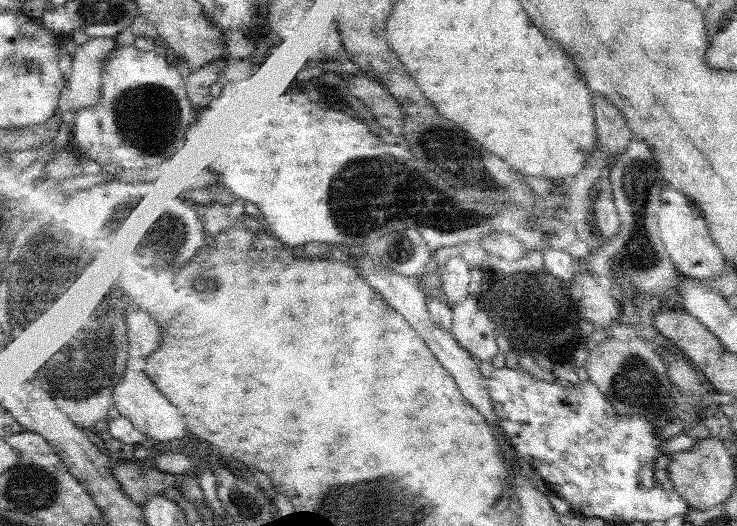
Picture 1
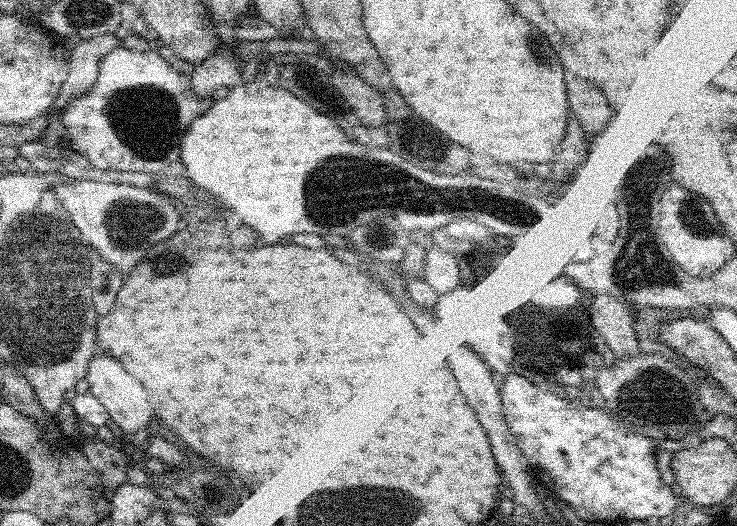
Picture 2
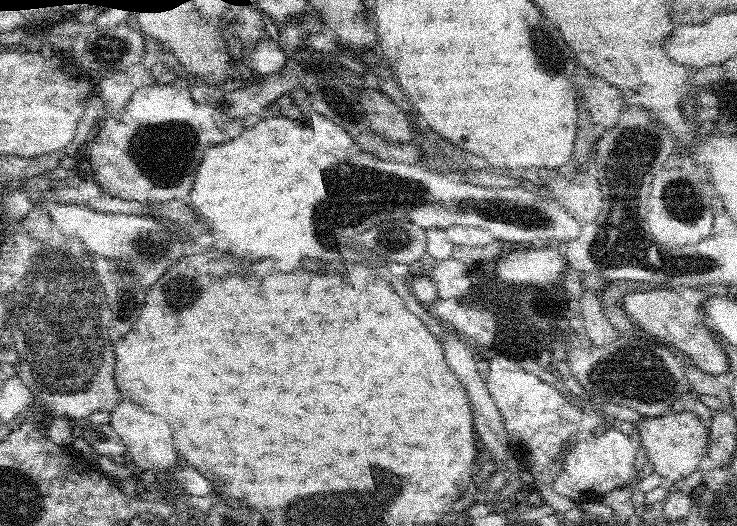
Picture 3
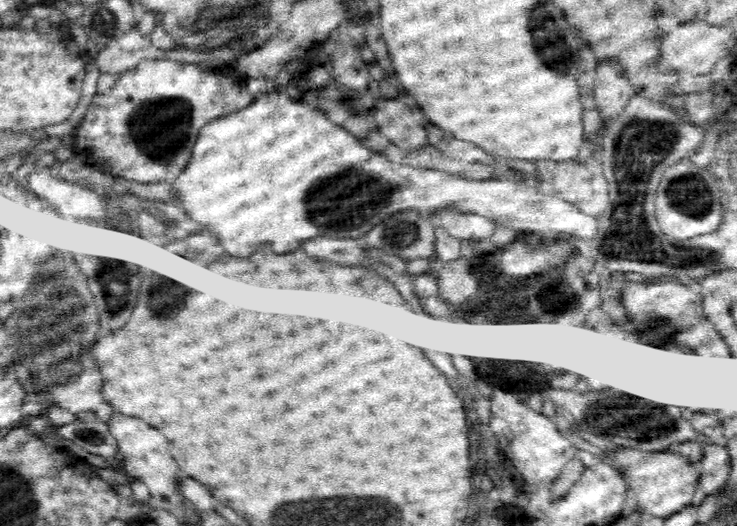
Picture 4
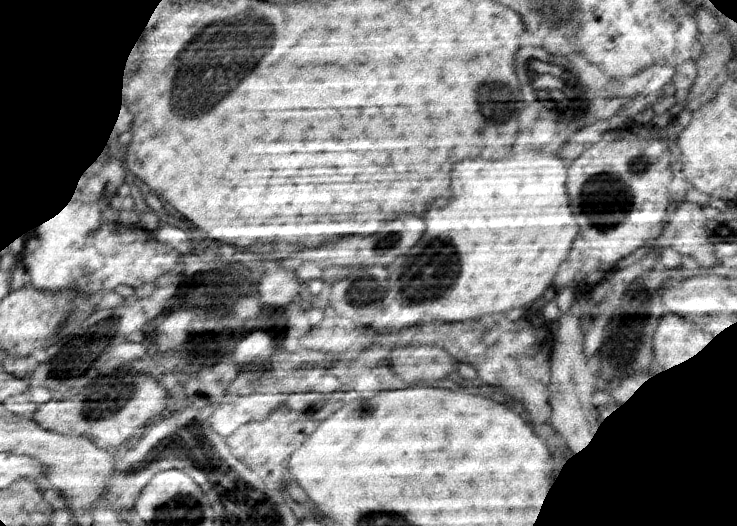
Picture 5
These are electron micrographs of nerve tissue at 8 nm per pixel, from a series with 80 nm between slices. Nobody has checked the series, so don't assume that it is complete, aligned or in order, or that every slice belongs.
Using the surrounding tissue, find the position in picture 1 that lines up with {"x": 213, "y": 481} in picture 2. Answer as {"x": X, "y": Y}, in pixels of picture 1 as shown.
{"x": 248, "y": 500}

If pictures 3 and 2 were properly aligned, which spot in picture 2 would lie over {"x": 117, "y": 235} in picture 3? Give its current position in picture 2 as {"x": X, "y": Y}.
{"x": 98, "y": 209}

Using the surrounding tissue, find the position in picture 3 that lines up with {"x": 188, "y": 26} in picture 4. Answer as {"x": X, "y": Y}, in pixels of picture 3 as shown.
{"x": 187, "y": 58}

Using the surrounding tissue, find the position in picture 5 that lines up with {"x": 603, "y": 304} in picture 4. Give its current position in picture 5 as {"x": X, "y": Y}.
{"x": 162, "y": 379}

